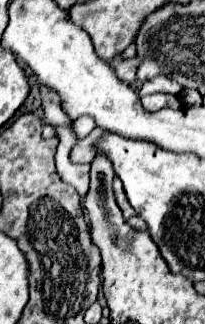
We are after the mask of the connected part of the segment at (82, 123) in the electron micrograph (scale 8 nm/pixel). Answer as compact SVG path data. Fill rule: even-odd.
M79 117L74 122L73 130L76 136L81 140L83 137L87 137L95 127L95 121L91 117Z

